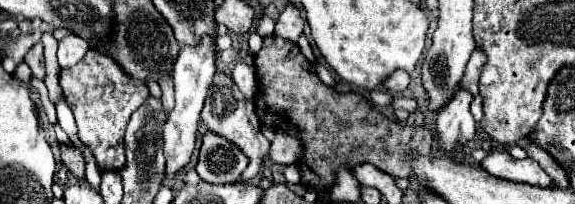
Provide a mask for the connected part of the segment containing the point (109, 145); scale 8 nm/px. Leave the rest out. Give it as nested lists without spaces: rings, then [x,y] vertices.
[[[92,48],[78,64],[60,70],[60,86],[64,90],[68,106],[74,112],[80,142],[90,146],[98,164],[108,166],[112,170],[120,170],[126,162],[122,134],[126,130],[130,114],[138,110],[138,106],[142,106],[142,102],[146,102],[146,98],[150,96],[148,86],[144,82],[128,78],[118,64],[114,64],[108,56]]]

